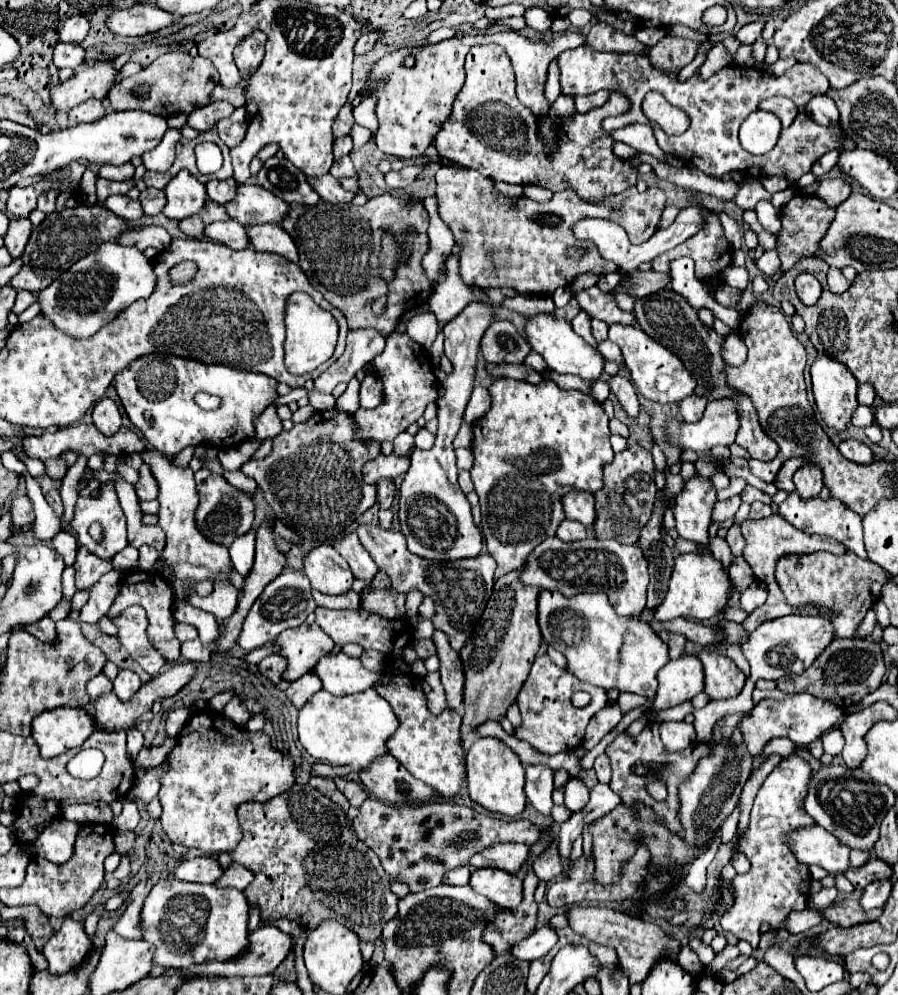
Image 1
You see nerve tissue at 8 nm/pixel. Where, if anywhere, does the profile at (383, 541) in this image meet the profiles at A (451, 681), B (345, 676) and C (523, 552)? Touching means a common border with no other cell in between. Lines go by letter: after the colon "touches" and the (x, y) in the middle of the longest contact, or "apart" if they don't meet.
A: touches (448, 639)
B: apart
C: touches (495, 563)

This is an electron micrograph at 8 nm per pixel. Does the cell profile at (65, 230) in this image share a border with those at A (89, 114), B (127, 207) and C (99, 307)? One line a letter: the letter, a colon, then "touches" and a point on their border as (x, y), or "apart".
A: apart
B: touches (115, 213)
C: touches (74, 263)

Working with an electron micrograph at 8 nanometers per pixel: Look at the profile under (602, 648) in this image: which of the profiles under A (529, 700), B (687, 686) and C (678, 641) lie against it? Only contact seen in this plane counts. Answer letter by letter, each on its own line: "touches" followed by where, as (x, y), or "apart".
A: touches (586, 681)
B: touches (658, 680)
C: touches (666, 644)

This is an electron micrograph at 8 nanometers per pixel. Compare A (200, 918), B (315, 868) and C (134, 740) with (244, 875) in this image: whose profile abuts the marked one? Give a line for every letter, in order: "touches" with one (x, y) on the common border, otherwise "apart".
A: touches (228, 886)
B: touches (247, 869)
C: apart

